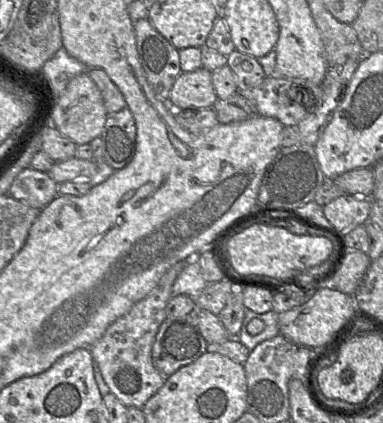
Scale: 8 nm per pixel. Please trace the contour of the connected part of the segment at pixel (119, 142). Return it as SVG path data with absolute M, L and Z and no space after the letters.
M127 107L108 114L100 135L103 141L103 160L115 170L125 167L134 157L136 136L135 120Z

